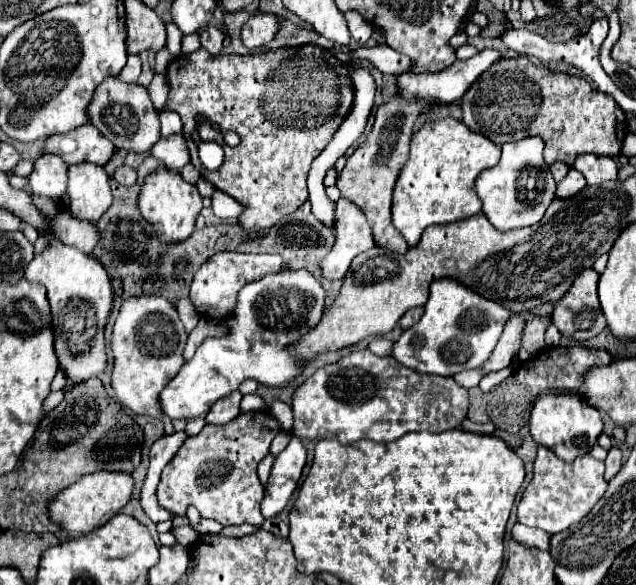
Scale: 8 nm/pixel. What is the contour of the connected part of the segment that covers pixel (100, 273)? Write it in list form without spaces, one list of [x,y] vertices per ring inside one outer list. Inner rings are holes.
[[[52,241],[38,253],[26,267],[26,279],[42,283],[48,291],[52,307],[56,353],[60,367],[66,371],[70,383],[96,377],[106,367],[104,353],[104,325],[112,309],[112,285],[106,269],[92,257],[76,247]]]

